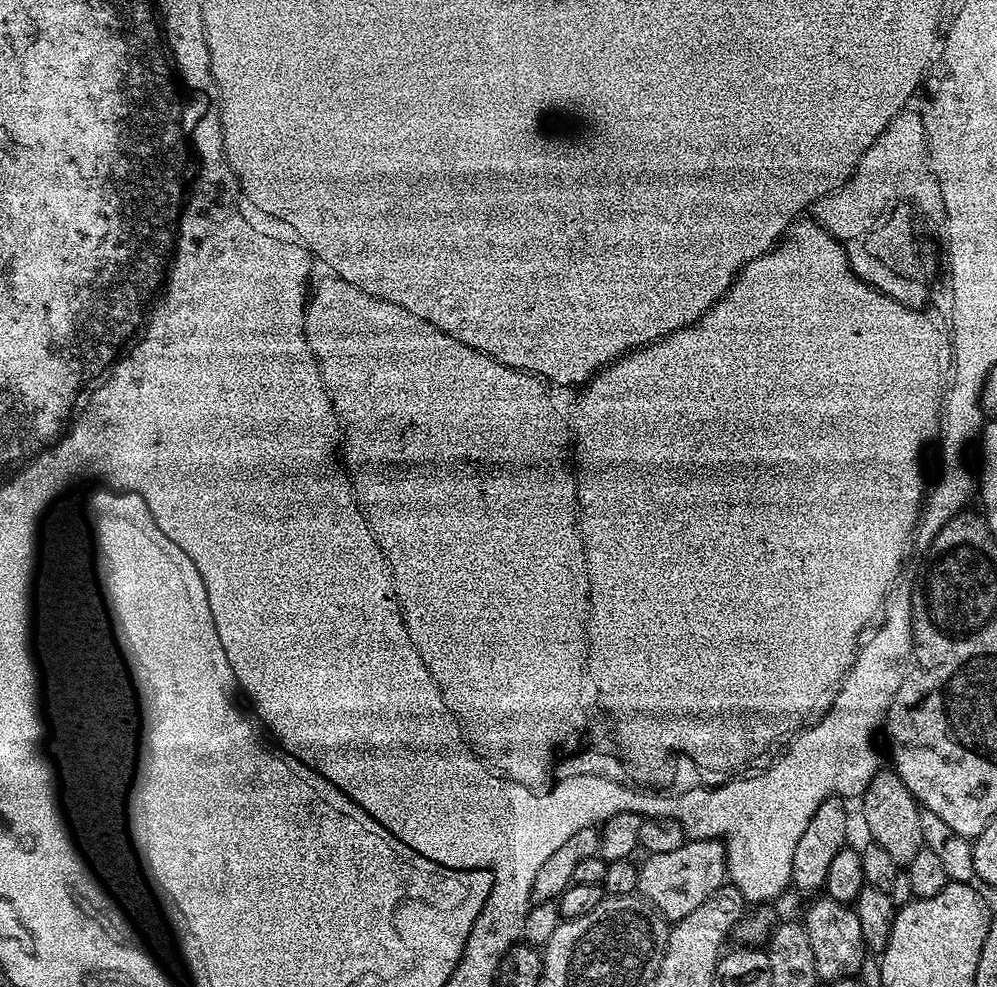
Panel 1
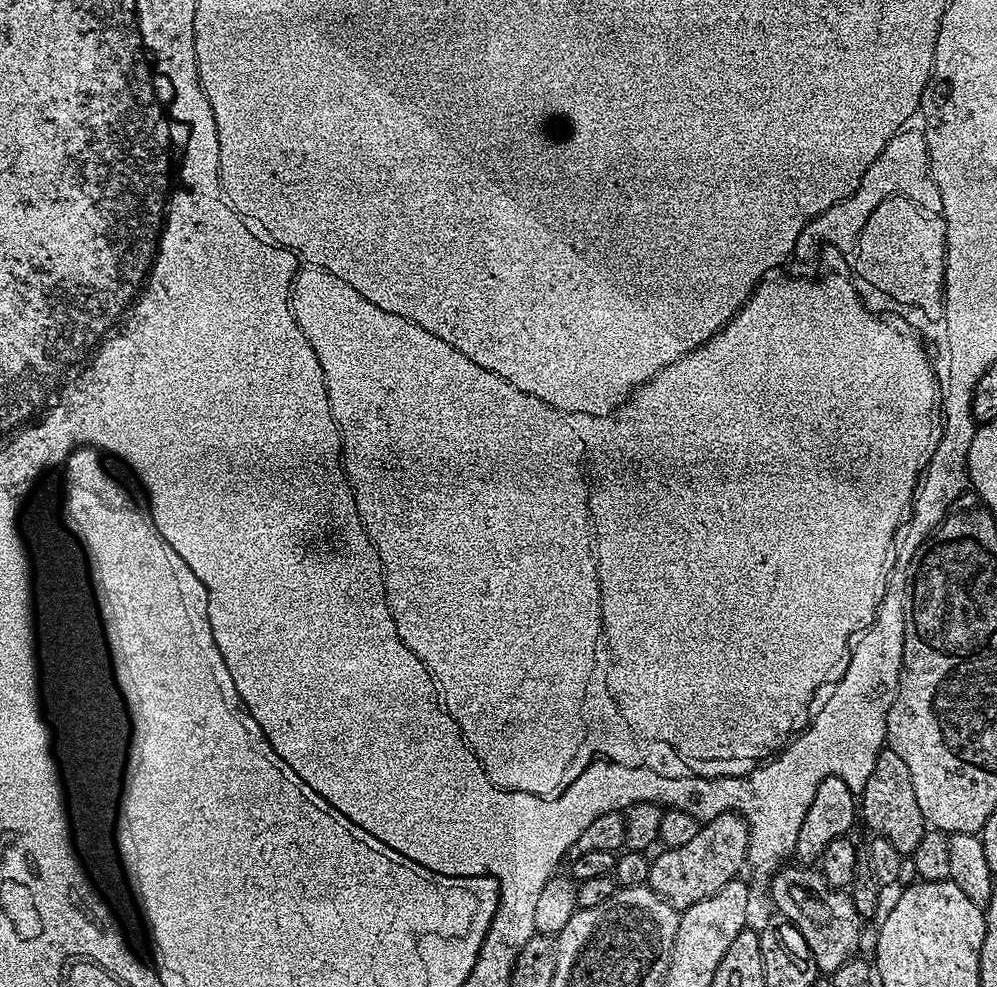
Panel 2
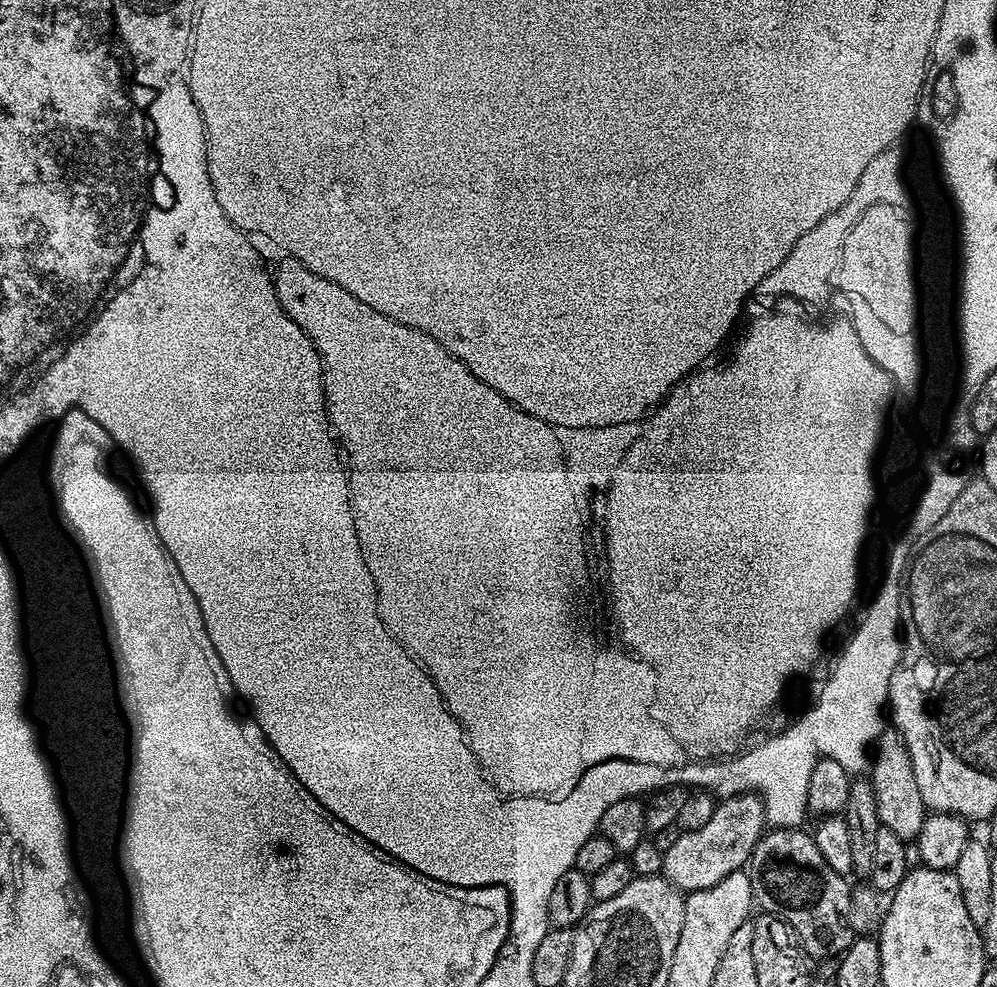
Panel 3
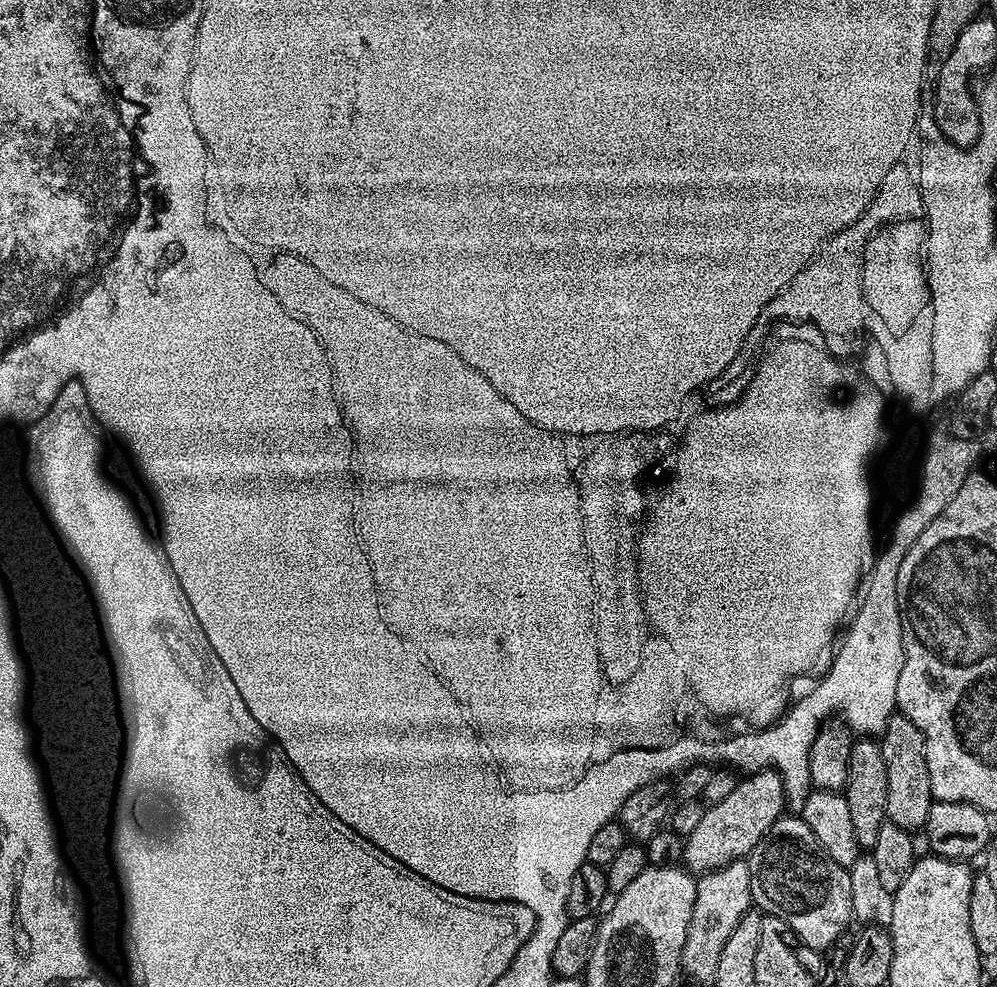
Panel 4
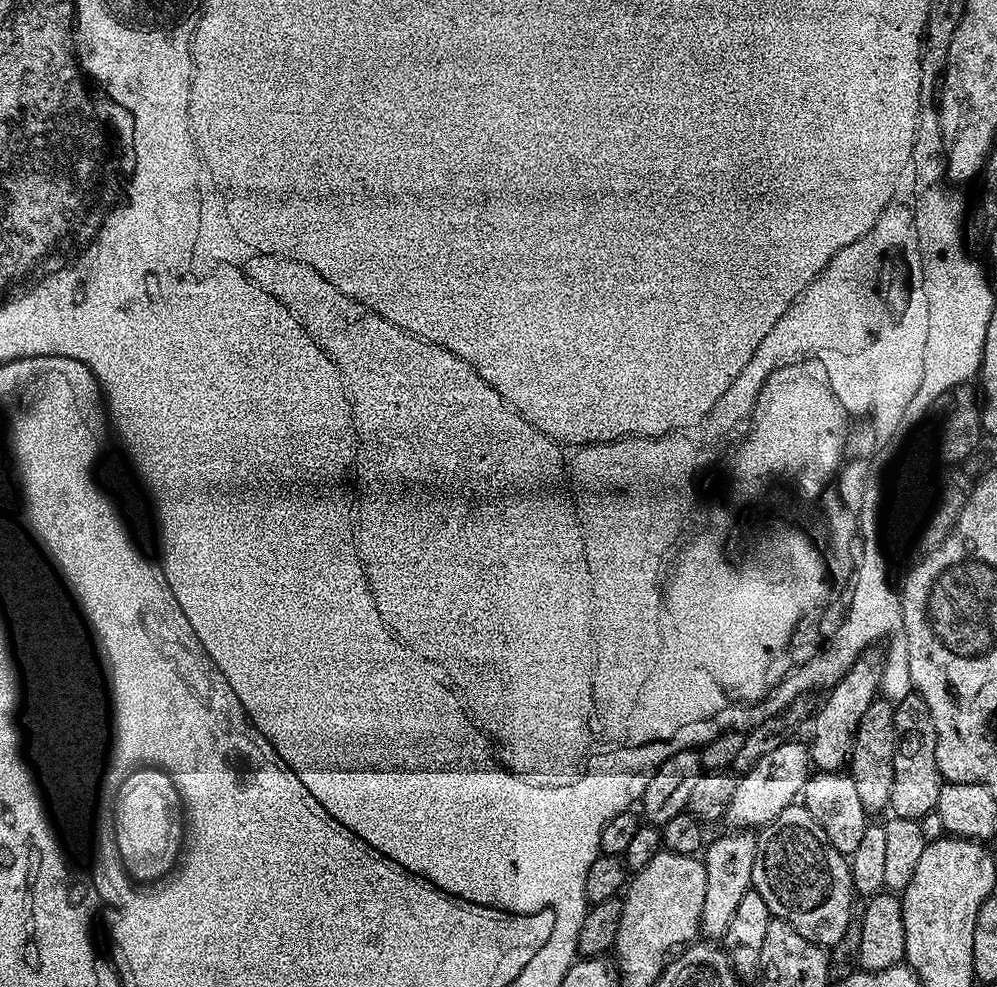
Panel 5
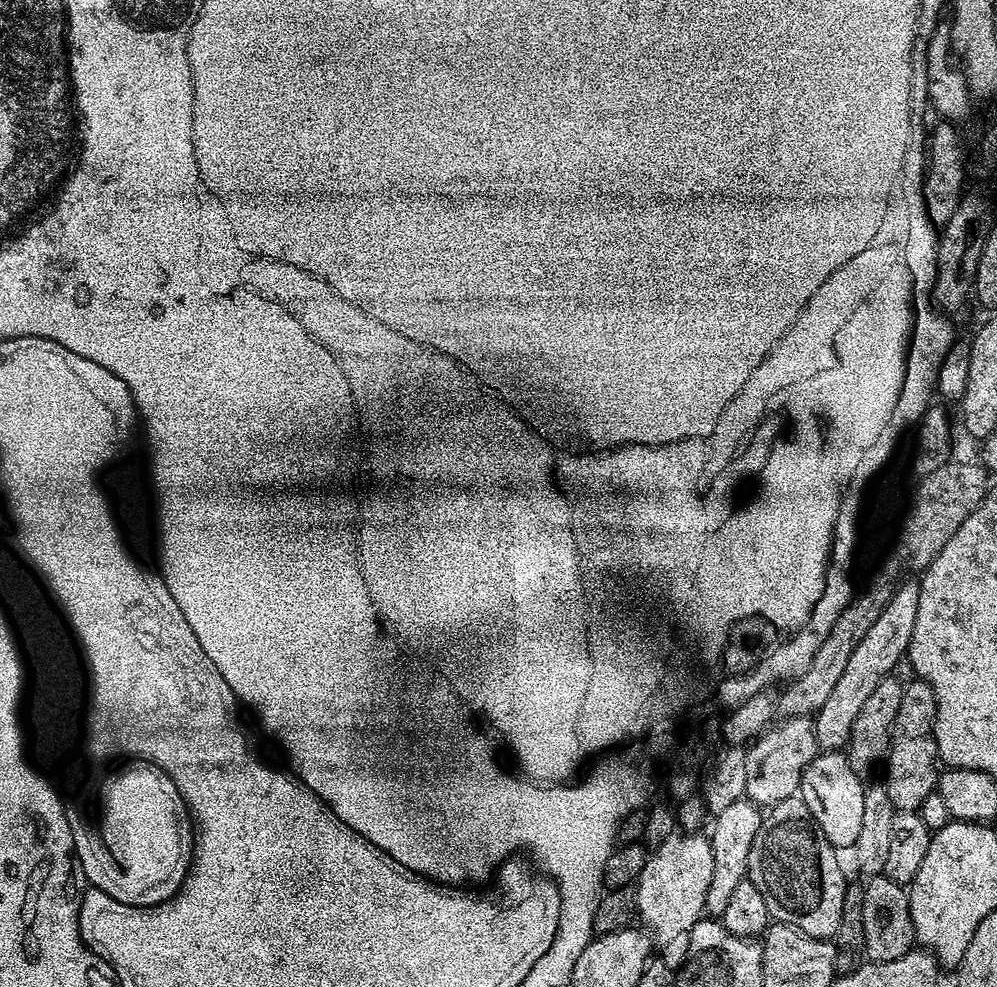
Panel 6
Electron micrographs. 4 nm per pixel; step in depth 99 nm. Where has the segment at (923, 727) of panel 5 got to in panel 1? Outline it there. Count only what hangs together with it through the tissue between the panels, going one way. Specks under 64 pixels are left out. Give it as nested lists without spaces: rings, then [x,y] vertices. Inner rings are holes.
[[[881,767],[876,777],[868,783],[862,803],[864,803],[864,824],[872,835],[869,836],[871,843],[882,846],[882,850],[886,850],[886,854],[890,854],[890,858],[894,858],[898,866],[907,866],[910,862],[914,862],[914,857],[924,849],[924,827],[920,817],[922,809],[902,782],[902,778],[891,767]]]

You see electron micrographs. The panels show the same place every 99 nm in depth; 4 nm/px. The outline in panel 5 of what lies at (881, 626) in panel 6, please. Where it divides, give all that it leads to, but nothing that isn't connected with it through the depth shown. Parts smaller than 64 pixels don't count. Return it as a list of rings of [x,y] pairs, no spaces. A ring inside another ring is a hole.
[[[872,650],[865,652],[837,684],[827,689],[828,697],[825,698],[824,704],[822,700],[811,717],[812,740],[810,739],[808,744],[808,755],[813,769],[839,772],[849,763],[858,722],[862,722],[862,714],[866,714],[866,710],[878,696],[882,660],[874,653]]]

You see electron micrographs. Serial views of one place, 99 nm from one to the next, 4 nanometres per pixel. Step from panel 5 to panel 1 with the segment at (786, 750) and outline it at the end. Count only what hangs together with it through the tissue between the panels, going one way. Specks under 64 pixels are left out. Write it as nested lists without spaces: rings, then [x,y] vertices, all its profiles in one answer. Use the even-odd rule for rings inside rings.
[[[688,840],[678,850],[654,854],[639,865],[639,895],[647,900],[665,920],[675,922],[686,918],[697,906],[702,906],[714,890],[723,888],[728,875],[724,846],[718,840]]]

